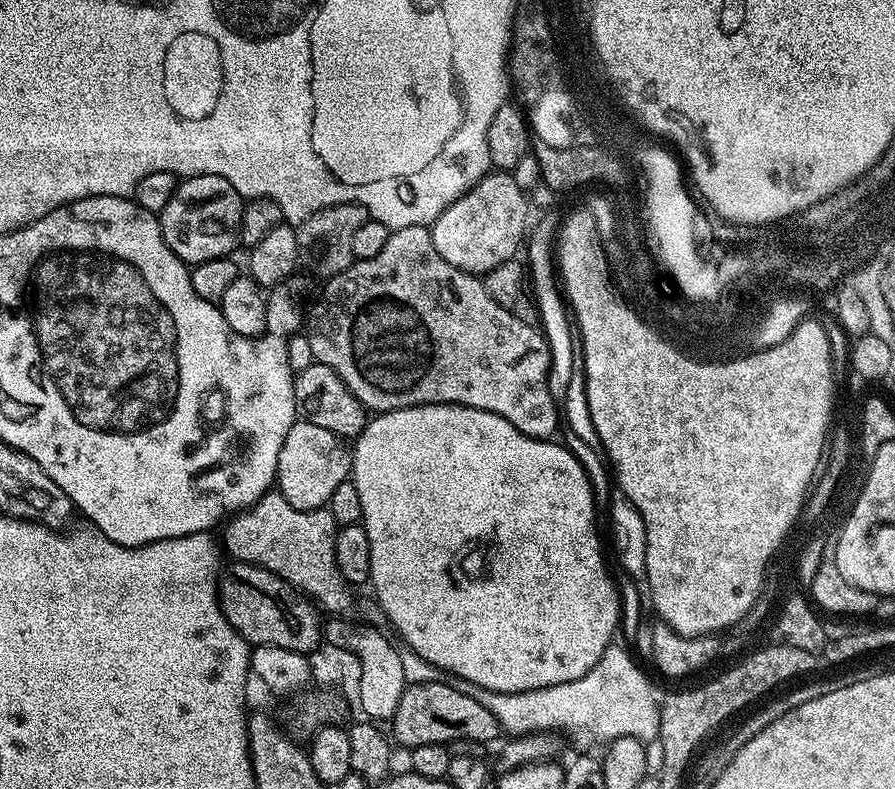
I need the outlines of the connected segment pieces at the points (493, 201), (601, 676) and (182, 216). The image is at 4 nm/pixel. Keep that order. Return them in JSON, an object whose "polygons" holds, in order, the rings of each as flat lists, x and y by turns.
{"polygons":[[[496,170,484,176,465,196,453,202,430,225,432,241,438,250,438,254,442,254,442,258,446,258,446,262,450,262,450,266,458,266,458,270,473,274,483,274,494,270,494,266,502,266,502,262,513,259,519,253,516,251,519,248,521,250,522,245,525,243,526,229,530,224,527,198,529,197,526,192,515,185,515,180,510,174]],[[609,644,602,658,598,658,598,662,589,672,582,674,582,678,538,690,495,692,453,675,449,675,446,682,461,694,474,698,474,702,486,706,486,710,490,710,490,714,494,714,500,723,501,729,505,733,512,732,508,734,513,737,549,734,557,728,584,744,596,744,599,740,611,742,618,738,636,738,636,716,640,700,648,698,640,694,652,694,644,682,649,673,637,663,628,648,619,648,618,644]],[[189,176,177,183,174,198,170,198,170,202,166,202,164,209,158,213,162,234,166,238,170,250,174,250,174,254,178,254,178,258,189,266,210,262,214,258,223,256,231,257,232,251,240,244,240,219,244,205,245,201,238,194,238,190,234,190,234,186,230,186,230,182,226,182,226,178]]]}

